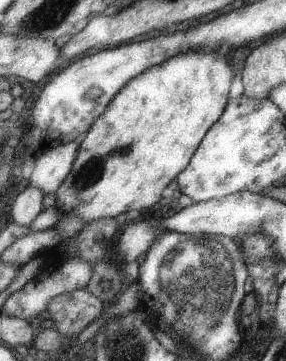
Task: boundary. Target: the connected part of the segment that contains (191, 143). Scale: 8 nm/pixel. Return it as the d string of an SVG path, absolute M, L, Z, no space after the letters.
M186 52L185 54L178 54L173 58L169 58L159 64L159 66L153 66L139 74L125 84L125 88L109 102L107 110L95 120L93 126L87 131L85 139L81 142L79 150L77 151L76 158L71 172L67 175L67 178L59 185L59 188L55 191L56 201L55 208L59 210L59 214L62 216L79 216L83 221L83 224L92 224L96 220L102 218L117 218L119 214L127 214L131 210L143 210L145 208L151 208L163 198L163 190L170 184L172 180L177 178L177 175L185 170L186 166L189 166L189 161L193 158L193 154L197 150L197 147L203 142L205 134L211 130L211 126L221 118L225 107L228 102L229 87L233 82L233 70L231 70L230 54L227 52Z

